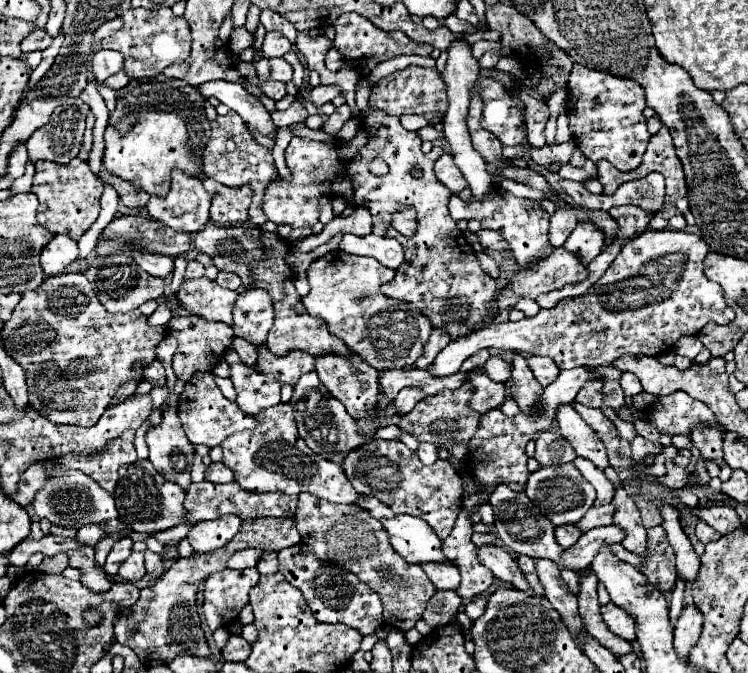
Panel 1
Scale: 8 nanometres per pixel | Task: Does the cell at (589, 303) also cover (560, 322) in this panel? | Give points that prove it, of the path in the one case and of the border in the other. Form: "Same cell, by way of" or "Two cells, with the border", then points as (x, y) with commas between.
Same cell, by way of (567, 310)

